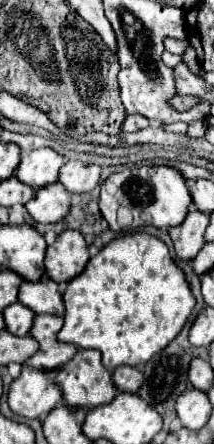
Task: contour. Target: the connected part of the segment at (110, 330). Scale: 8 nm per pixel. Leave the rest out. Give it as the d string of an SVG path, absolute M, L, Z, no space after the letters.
M129 233L89 259L85 271L67 285L63 303L63 329L57 339L81 349L99 349L105 369L113 373L119 365L135 367L163 351L189 321L195 297L163 241Z

